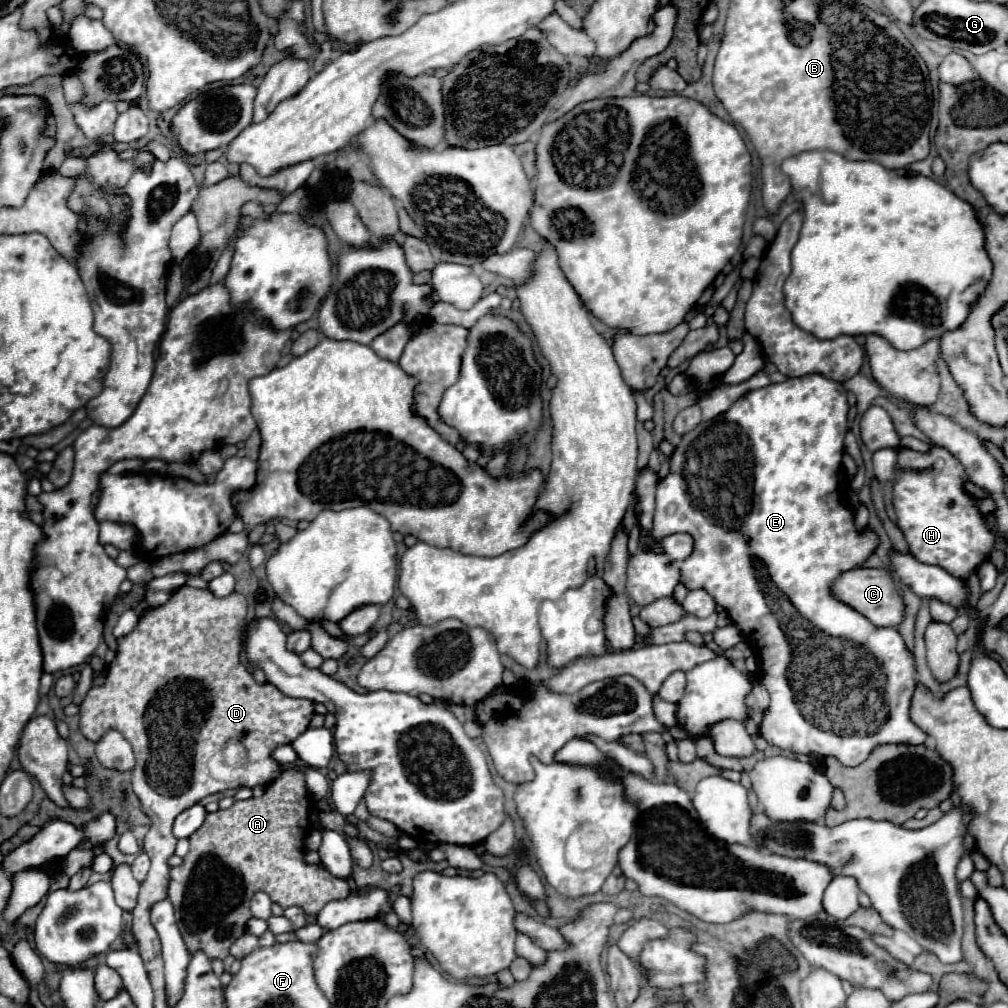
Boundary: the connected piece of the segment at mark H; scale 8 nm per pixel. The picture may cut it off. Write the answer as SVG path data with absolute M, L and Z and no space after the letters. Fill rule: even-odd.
M932 447L928 453L902 449L898 471L900 477L894 485L894 509L898 515L898 527L910 545L910 553L926 565L938 565L954 577L968 579L968 573L988 557L994 545L994 535L986 529L982 513L964 491L964 481L968 479L966 471L956 457L942 447ZM938 461L944 463L940 473L926 471L930 465L924 463Z

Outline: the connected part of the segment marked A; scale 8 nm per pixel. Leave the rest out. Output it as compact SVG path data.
M292 769L284 771L272 783L268 783L262 797L236 801L230 809L208 813L202 827L188 837L190 851L184 857L184 865L170 869L168 899L174 905L178 929L190 953L202 949L210 959L226 959L230 953L230 945L246 931L246 921L252 917L248 903L256 891L274 895L274 903L278 903L282 909L292 905L304 909L306 925L312 925L316 921L318 911L328 901L342 899L350 893L348 883L340 877L334 877L324 865L304 863L306 833L308 833L308 791L304 775Z

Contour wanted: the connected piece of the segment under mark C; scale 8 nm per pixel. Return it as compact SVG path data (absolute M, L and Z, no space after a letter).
M860 567L860 569L846 571L834 583L832 591L834 591L834 595L840 601L844 601L846 605L850 605L856 611L860 611L866 619L870 619L878 627L896 627L904 619L904 613L906 613L904 599L896 591L894 579L892 579L892 575L886 569L866 569L866 567Z

